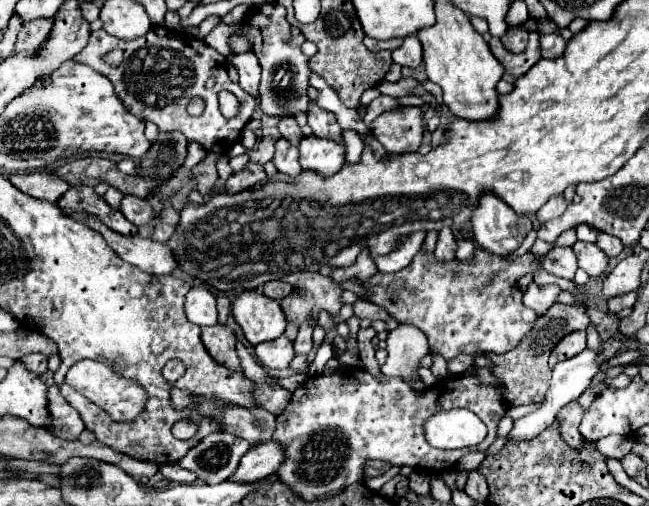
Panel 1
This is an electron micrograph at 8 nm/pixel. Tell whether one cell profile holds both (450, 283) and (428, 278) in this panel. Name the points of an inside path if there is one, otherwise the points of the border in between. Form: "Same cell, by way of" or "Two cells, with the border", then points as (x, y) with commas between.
Same cell, by way of (439, 283)

